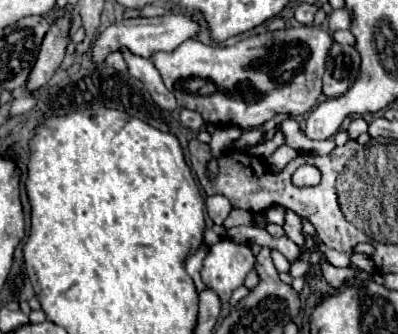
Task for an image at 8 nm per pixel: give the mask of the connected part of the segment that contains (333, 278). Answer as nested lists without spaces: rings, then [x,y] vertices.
[[[322,260],[322,274],[332,286],[340,286],[346,280],[352,280],[356,276],[354,268],[336,268],[336,266],[330,266],[326,260]]]

